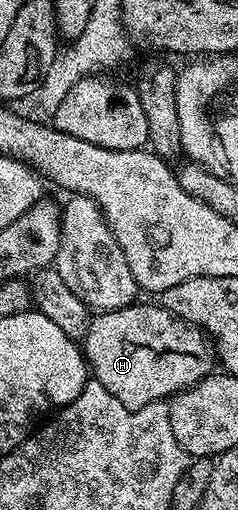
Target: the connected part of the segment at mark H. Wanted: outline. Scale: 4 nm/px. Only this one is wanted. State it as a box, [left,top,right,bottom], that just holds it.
[83,302,215,412]

